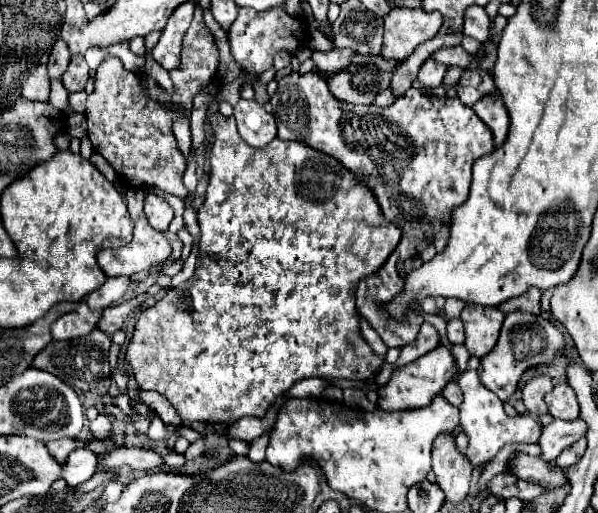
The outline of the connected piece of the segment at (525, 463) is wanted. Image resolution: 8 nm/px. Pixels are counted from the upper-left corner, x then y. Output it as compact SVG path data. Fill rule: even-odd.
M518 454L518 458L514 460L514 474L526 482L538 484L542 486L546 492L552 492L564 484L568 484L568 476L564 474L562 468L558 466L550 466L546 460L542 458L534 458L528 454Z

